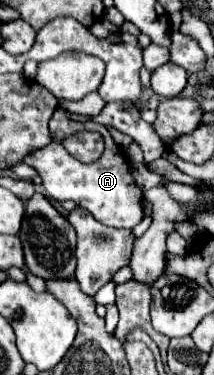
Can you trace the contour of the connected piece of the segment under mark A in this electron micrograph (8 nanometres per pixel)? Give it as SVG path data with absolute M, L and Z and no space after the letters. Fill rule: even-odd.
M56 108L54 116L52 116L52 128L50 130L52 130L52 136L58 140L58 146L38 148L38 150L30 152L28 156L24 156L24 160L22 160L24 164L32 166L38 172L46 192L52 198L56 198L58 202L74 200L78 206L92 212L92 216L96 216L96 220L102 222L104 226L134 228L136 224L140 224L144 218L144 214L142 214L142 190L134 184L134 180L128 172L128 162L126 162L120 146L112 140L108 128L98 124L98 122L70 120L64 108ZM78 130L96 130L102 134L106 148L104 148L104 154L100 160L96 160L92 164L82 164L64 150L62 140L68 134L74 134Z

